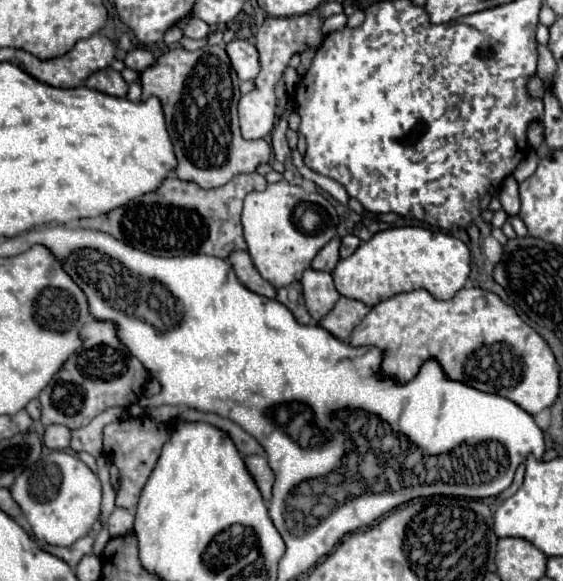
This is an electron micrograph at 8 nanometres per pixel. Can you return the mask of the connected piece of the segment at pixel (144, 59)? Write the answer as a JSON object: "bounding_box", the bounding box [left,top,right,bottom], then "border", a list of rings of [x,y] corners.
{"bounding_box":[125,47,155,73],"border":[[[137,47],[137,49],[133,49],[133,51],[127,53],[127,57],[125,57],[125,67],[135,69],[135,71],[141,73],[141,71],[147,69],[149,65],[153,65],[153,61],[155,61],[155,57],[153,57],[151,51]]]}

